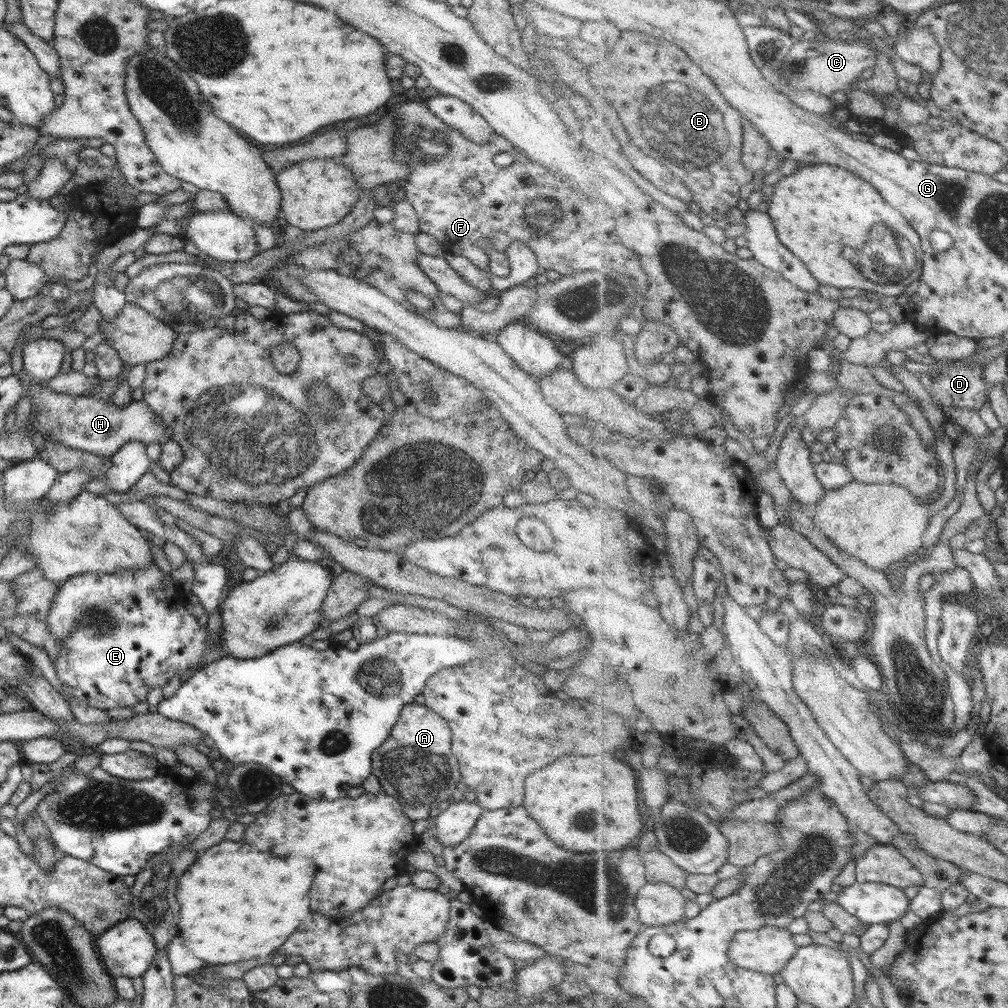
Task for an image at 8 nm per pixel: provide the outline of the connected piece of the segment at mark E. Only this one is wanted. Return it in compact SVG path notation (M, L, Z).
M150 563L148 566L140 567L139 569L118 569L113 573L84 573L79 574L76 577L70 577L65 580L59 586L56 591L54 598L52 599L52 604L50 605L50 610L45 619L47 624L47 630L50 634L60 644L60 654L58 658L55 659L53 665L55 666L55 671L62 684L62 688L68 696L72 696L76 702L81 704L88 704L92 708L98 708L98 710L108 710L110 708L133 708L139 702L146 702L146 694L152 690L152 688L164 687L168 684L168 681L176 674L182 674L186 670L190 670L200 664L202 660L204 662L214 662L224 658L224 650L220 646L221 638L214 638L214 642L208 637L208 630L206 627L202 627L198 623L198 618L196 618L190 611L186 609L186 601L179 602L176 596L180 596L183 593L182 588L178 586L176 582L171 579L170 575L164 575L158 565Z

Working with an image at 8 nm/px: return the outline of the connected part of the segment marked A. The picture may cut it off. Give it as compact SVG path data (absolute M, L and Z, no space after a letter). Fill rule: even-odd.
M404 705L389 738L372 753L371 771L380 781L382 791L402 804L411 821L426 819L434 826L436 816L429 816L430 810L452 796L456 783L462 781L458 761L451 751L448 721L426 705Z

